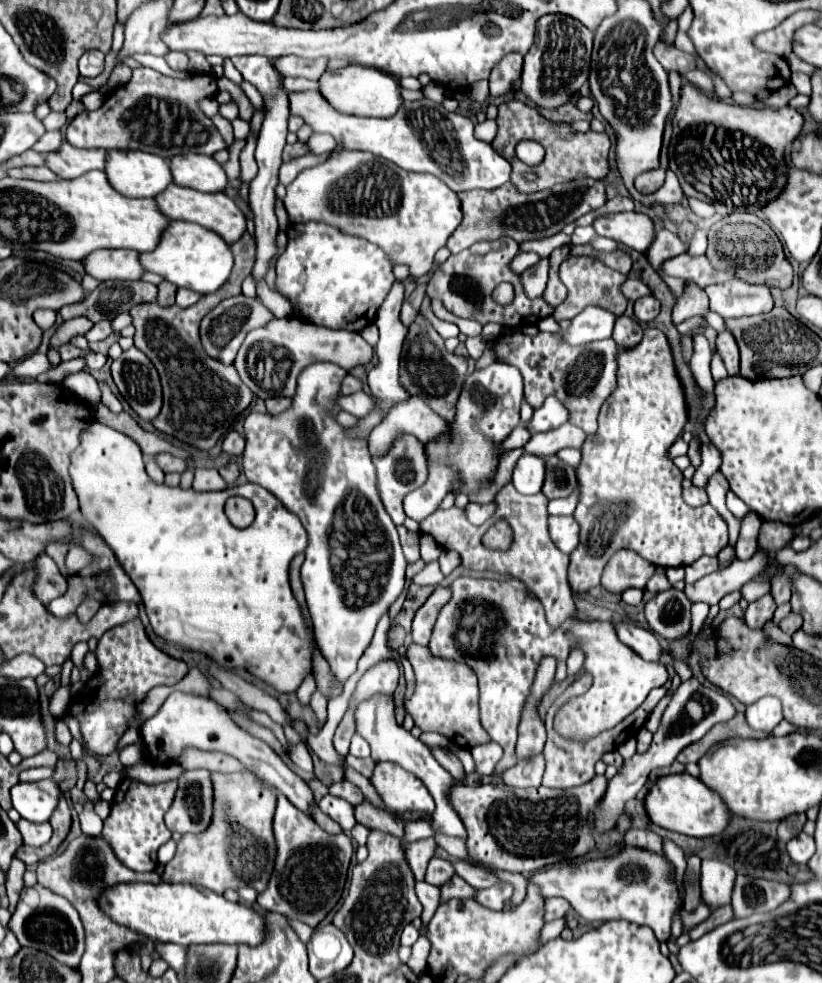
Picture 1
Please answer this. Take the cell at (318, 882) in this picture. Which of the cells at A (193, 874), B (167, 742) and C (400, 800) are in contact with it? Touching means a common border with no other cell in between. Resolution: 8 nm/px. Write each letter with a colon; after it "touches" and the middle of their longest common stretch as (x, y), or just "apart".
A: touches (275, 843)
B: touches (293, 804)
C: apart

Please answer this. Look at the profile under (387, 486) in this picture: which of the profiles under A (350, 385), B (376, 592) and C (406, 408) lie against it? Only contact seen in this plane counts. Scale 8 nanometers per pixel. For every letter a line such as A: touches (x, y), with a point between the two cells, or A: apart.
A: apart
B: touches (379, 493)
C: touches (394, 440)

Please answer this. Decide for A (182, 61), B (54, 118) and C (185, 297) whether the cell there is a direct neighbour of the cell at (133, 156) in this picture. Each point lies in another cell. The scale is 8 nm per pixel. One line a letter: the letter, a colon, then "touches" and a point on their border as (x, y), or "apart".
A: apart
B: apart
C: apart

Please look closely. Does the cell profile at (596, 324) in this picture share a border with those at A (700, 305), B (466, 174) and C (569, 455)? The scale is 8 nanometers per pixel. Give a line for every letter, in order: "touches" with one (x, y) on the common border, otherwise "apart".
A: apart
B: apart
C: apart

